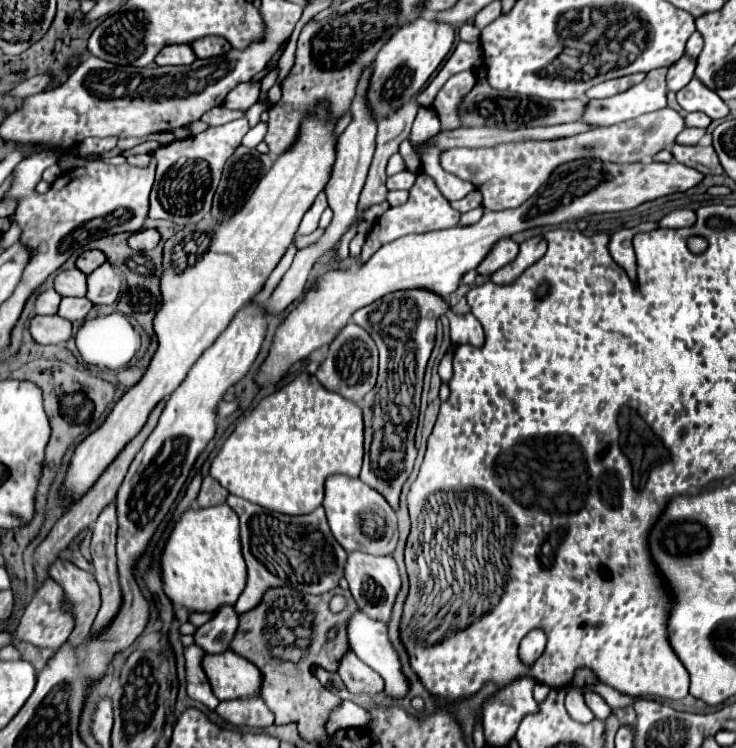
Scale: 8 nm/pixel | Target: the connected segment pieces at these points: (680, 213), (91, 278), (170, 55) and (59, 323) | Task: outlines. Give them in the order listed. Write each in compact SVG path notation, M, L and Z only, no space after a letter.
M675 209L659 221L659 227L691 227L693 223L695 223L695 213L691 209Z
M103 263L97 271L87 275L87 297L95 305L111 305L119 301L121 277L113 271L111 263Z
M167 45L155 59L157 65L191 65L195 61L195 53L189 45Z
M35 315L29 331L41 345L63 345L71 337L71 327L71 321L59 315Z

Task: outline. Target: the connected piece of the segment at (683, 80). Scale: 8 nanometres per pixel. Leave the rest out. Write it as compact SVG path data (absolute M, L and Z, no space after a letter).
M681 57L677 63L673 63L667 71L667 89L677 93L681 87L685 87L693 77L693 67L695 59L691 57Z

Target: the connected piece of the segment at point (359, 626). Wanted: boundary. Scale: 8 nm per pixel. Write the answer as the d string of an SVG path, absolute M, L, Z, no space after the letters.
M357 611L357 615L353 615L353 619L349 621L349 643L351 643L351 649L355 651L355 655L365 665L369 665L375 673L379 673L383 677L383 681L385 681L385 691L383 693L387 697L391 697L393 701L399 701L409 693L409 679L403 673L403 667L401 667L401 661L399 661L399 655L397 655L393 643L389 641L389 633L387 633L385 623L373 621L365 613Z

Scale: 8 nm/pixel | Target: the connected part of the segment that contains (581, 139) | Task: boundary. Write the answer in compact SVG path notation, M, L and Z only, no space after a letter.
M665 107L661 111L645 113L631 121L623 121L609 127L595 127L585 133L561 139L549 139L549 141L525 139L525 141L501 143L495 147L449 149L441 153L441 167L447 173L453 173L473 183L475 189L481 191L483 195L485 209L513 209L525 203L543 183L547 183L551 173L563 163L585 157L609 163L639 163L659 153L665 147L665 143L673 143L675 137L683 131L683 127L685 127L683 117L677 111Z

